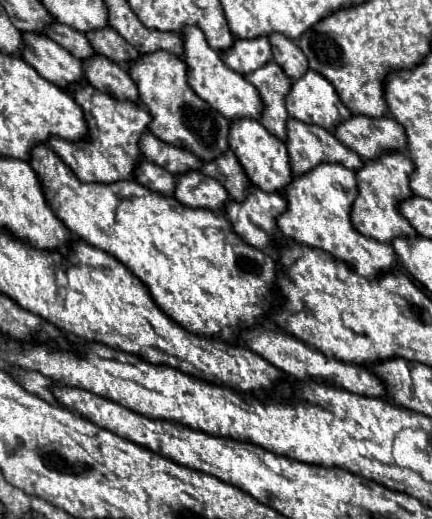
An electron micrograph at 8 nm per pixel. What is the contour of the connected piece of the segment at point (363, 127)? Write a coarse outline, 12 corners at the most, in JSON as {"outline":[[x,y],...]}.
{"outline":[[350,116],[334,136],[362,158],[406,152],[390,116]]}

